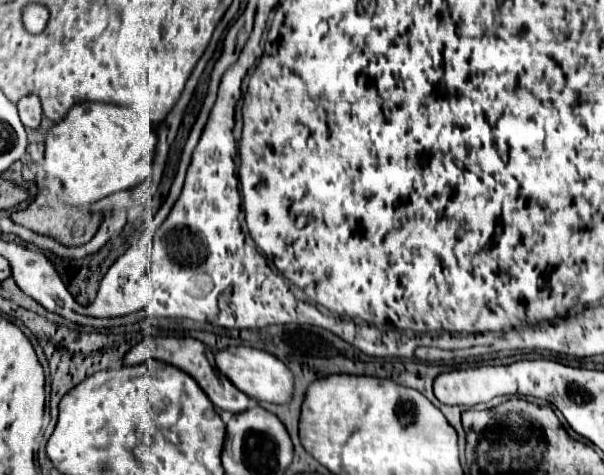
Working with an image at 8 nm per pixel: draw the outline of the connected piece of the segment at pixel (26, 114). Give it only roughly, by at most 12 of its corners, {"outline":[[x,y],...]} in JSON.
{"outline":[[34,95],[18,103],[20,119],[26,127],[38,127],[42,107]]}

